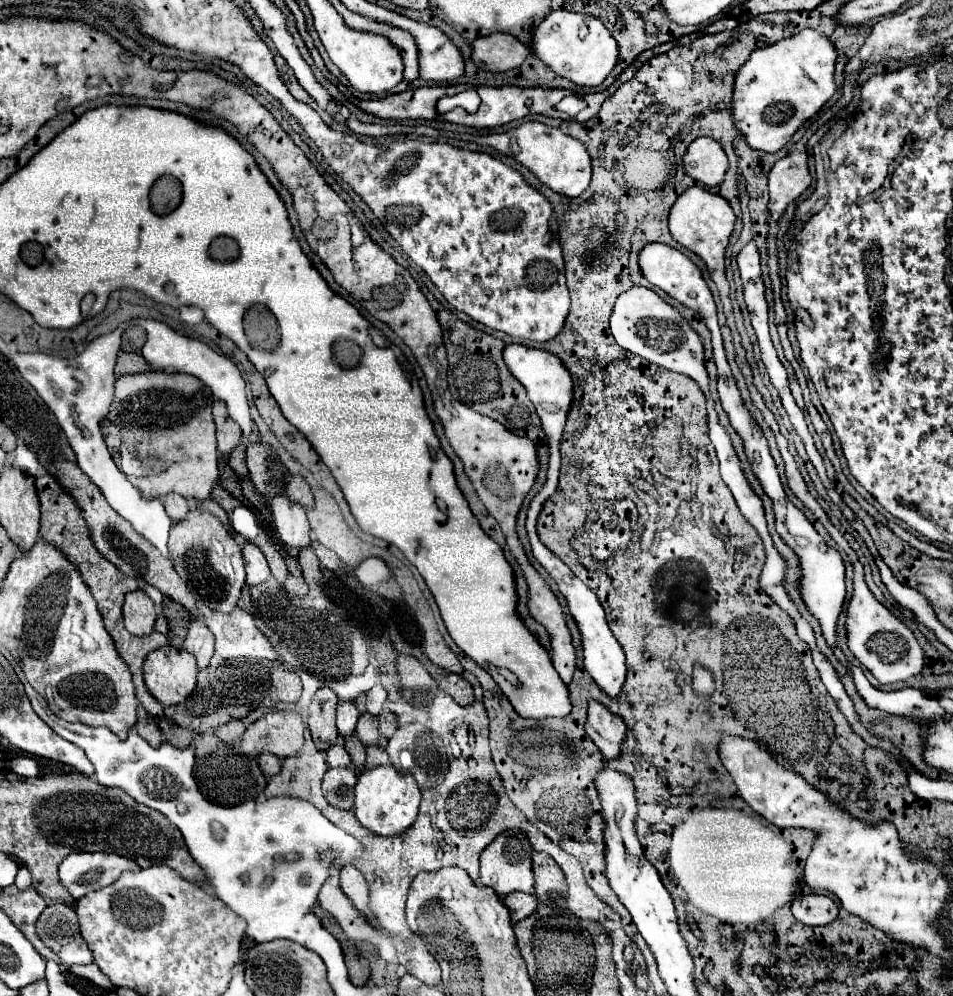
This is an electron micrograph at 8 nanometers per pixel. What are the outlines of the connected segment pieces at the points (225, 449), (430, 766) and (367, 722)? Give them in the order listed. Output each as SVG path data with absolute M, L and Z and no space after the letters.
M222 401L214 403L212 409L214 421L216 421L216 439L218 439L218 453L222 457L228 457L240 443L242 431L238 429L238 425L234 421L230 421L228 413L226 413L226 405L222 405Z
M420 723L402 725L396 729L394 737L388 741L386 747L390 761L392 757L398 757L402 749L408 749L414 755L416 767L412 775L420 785L420 789L430 789L444 781L448 771L448 757L436 733L428 731Z
M368 713L360 715L360 721L356 725L356 735L358 739L368 747L368 745L378 745L380 741L380 731L378 731L378 721L370 717Z

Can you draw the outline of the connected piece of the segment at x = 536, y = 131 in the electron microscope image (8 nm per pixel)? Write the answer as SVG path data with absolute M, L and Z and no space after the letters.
M526 121L520 127L516 127L516 133L494 133L494 135L476 135L472 137L474 143L486 145L496 149L502 155L510 155L510 145L516 145L518 151L514 151L514 159L524 165L538 181L548 185L554 193L564 195L564 197L578 197L588 185L592 177L592 167L590 167L590 155L586 153L586 147L578 143L574 137L564 135L556 127L546 127L538 121Z

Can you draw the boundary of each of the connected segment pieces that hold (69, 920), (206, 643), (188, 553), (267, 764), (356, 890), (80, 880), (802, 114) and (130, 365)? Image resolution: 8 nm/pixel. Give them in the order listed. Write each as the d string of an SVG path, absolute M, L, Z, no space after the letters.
M62 903L48 905L36 921L36 933L42 943L58 955L66 969L92 963L92 953L80 935L74 909Z
M198 617L190 623L188 635L184 639L184 649L196 657L200 671L210 665L210 659L214 655L214 635L204 625L202 617Z
M190 511L186 515L186 521L172 525L168 549L176 573L186 581L190 593L194 593L198 601L220 613L230 613L236 609L246 577L244 559L234 537L224 529L218 517L200 511Z
M262 753L260 757L258 757L258 765L260 765L260 769L262 769L262 773L266 775L266 777L272 777L272 775L276 775L276 773L280 773L280 759L276 757L276 755L270 755L270 753Z
M352 865L342 867L340 887L346 893L346 897L354 903L356 909L360 909L362 913L368 913L368 885L356 867Z
M70 853L58 867L60 883L74 899L114 883L124 871L140 871L140 865L114 853Z
M804 29L804 33L756 49L736 73L730 109L734 127L746 137L746 143L752 149L768 153L782 149L796 129L832 99L836 91L834 63L834 45L828 37L812 29Z
M120 353L118 361L116 361L116 375L126 375L126 373L144 373L150 367L146 365L144 357L138 353Z

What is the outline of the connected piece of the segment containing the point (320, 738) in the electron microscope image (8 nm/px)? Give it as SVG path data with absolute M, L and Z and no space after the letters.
M328 687L318 689L312 703L310 703L308 729L312 733L312 739L314 739L318 751L326 751L338 739L338 731L334 725L336 705L338 705L338 697Z

